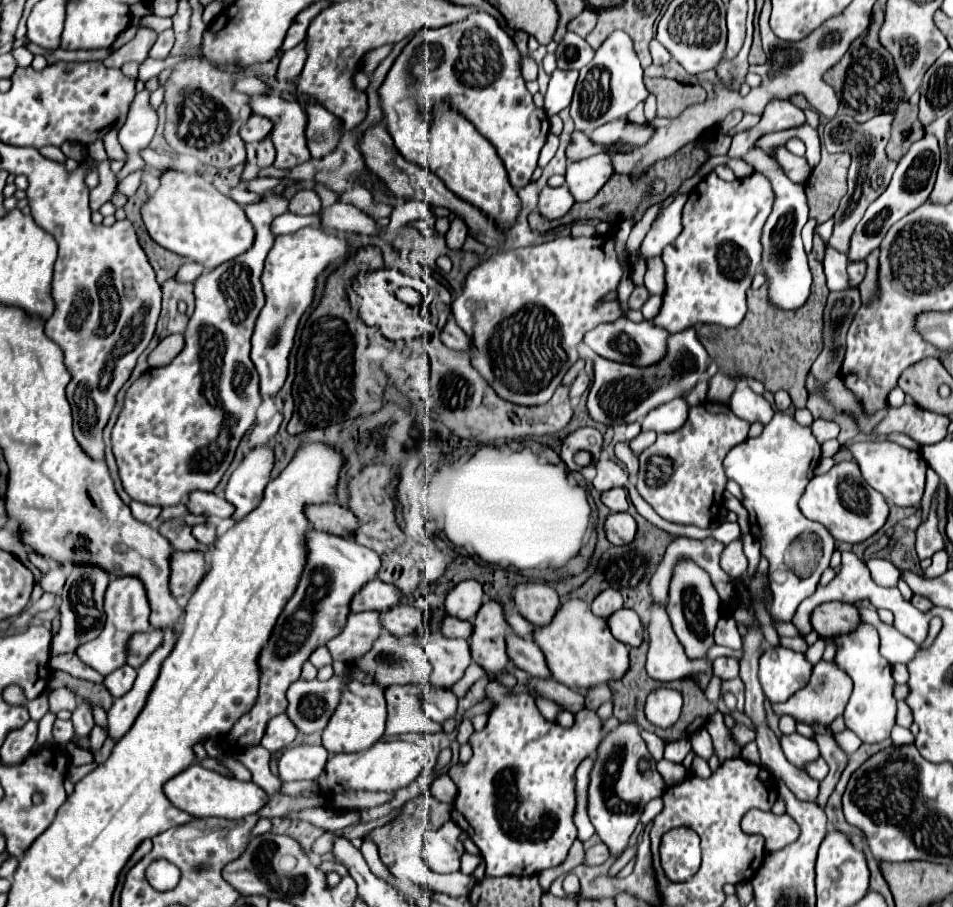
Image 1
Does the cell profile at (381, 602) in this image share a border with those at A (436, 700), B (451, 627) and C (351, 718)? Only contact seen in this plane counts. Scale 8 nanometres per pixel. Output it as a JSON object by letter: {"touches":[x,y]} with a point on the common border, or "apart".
{"A":"apart","B":"apart","C":"apart"}

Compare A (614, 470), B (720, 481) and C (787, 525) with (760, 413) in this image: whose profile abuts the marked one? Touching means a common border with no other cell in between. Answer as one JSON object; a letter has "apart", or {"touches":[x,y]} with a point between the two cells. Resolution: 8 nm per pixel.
{"A":"apart","B":{"touches":[737,415]},"C":{"touches":[771,418]}}

